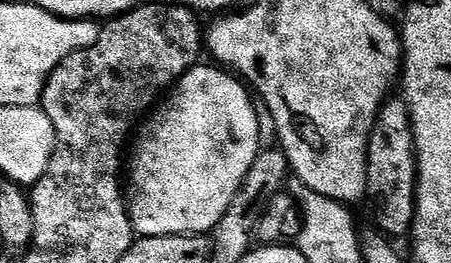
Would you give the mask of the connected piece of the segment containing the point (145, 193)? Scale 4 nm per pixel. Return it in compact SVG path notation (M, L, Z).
M195 65L178 78L178 82L170 88L168 94L149 112L148 118L137 128L136 138L133 140L134 152L128 155L128 175L130 171L130 187L128 183L128 210L135 232L139 236L147 235L206 235L213 232L214 227L224 217L228 205L232 205L232 197L246 180L248 169L252 169L259 162L258 159L258 111L250 100L251 92L241 78L235 77L229 70Z

